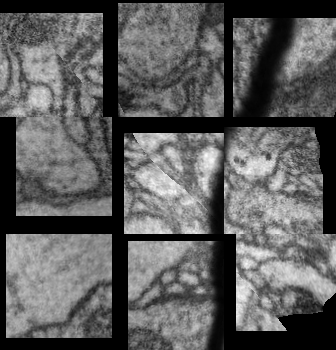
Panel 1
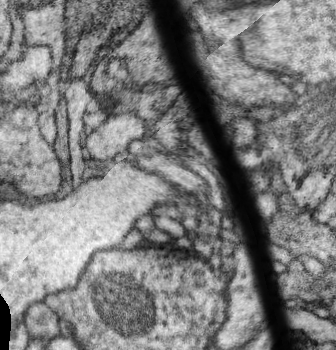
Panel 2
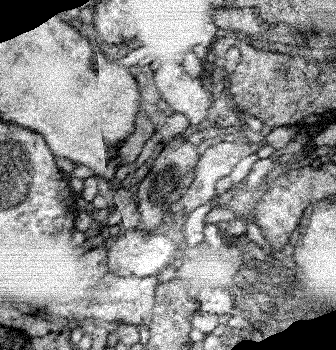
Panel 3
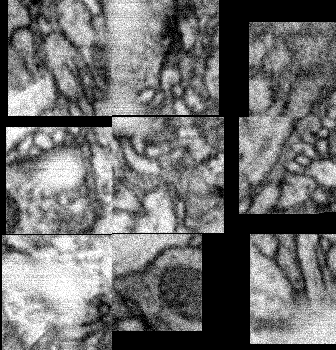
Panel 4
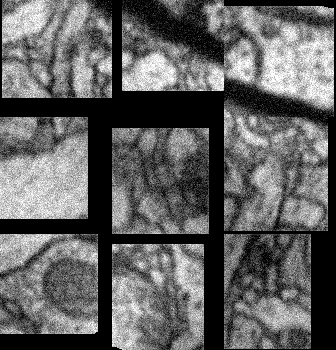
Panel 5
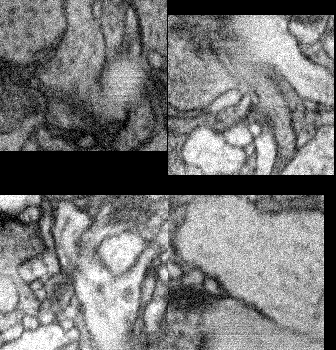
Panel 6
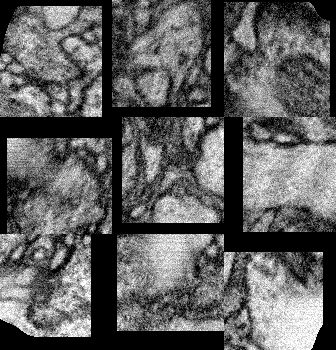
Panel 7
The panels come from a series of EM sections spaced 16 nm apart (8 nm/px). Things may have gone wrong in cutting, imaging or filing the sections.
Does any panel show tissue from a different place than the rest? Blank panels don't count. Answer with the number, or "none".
none

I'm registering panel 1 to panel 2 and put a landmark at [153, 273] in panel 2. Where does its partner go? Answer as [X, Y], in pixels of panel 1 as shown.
[171, 322]

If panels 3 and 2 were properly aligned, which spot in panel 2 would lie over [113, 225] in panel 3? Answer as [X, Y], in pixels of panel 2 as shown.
[221, 223]

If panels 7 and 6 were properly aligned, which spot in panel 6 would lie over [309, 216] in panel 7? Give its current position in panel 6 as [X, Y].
[282, 206]

